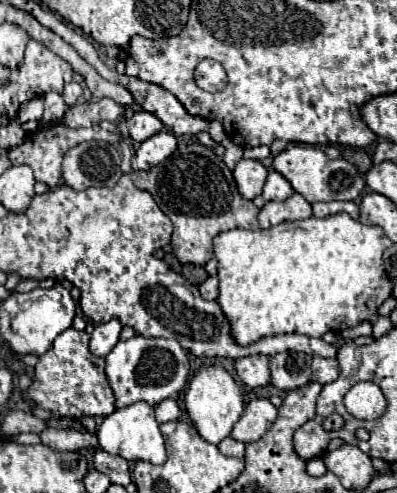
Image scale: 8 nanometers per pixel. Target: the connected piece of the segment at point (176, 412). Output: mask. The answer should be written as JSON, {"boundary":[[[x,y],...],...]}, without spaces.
{"boundary":[[[165,399],[155,407],[155,415],[159,423],[169,423],[169,421],[177,421],[183,417],[183,409],[179,407],[177,401],[173,399]]]}

